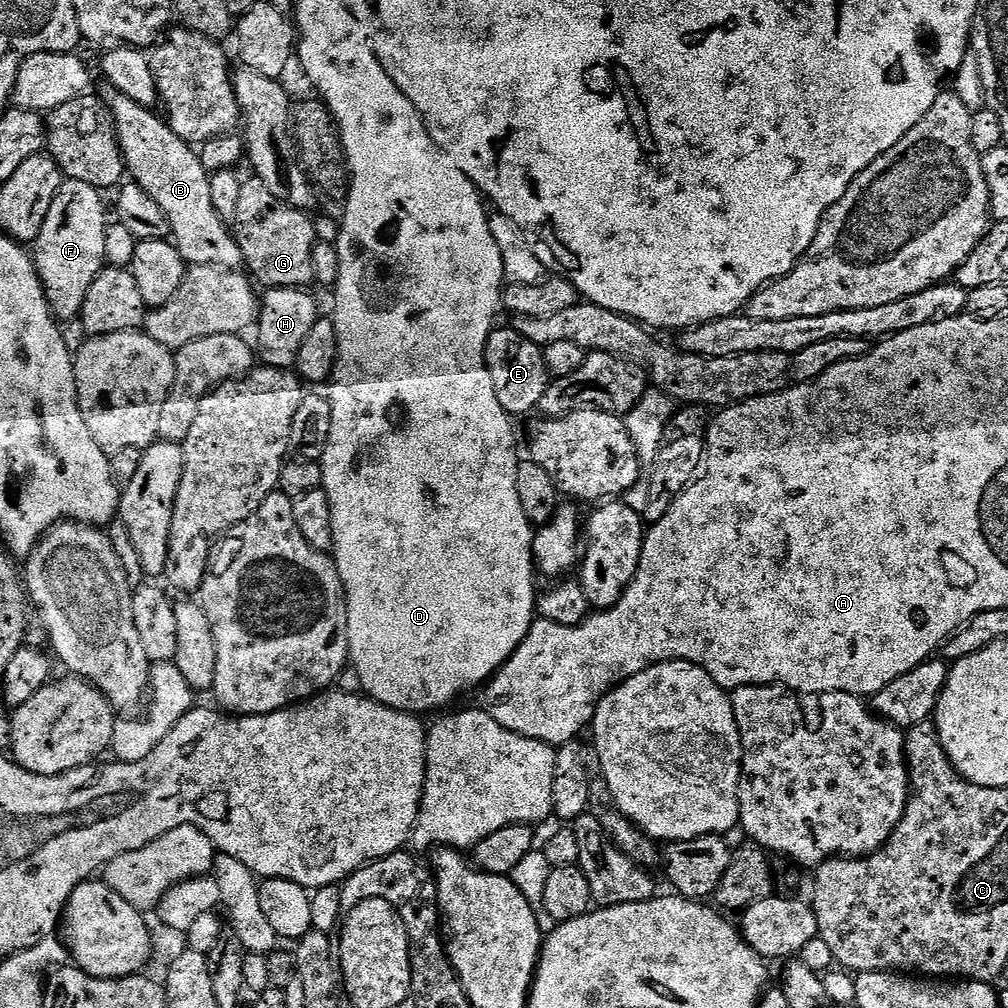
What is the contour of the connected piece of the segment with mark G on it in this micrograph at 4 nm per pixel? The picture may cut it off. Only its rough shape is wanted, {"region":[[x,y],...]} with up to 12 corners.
{"region":[[261,180],[238,188],[240,252],[265,289],[316,276],[311,215]]}

